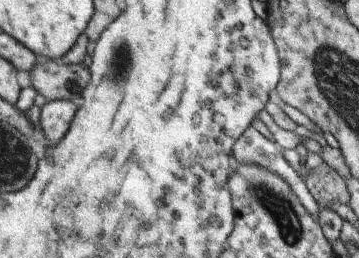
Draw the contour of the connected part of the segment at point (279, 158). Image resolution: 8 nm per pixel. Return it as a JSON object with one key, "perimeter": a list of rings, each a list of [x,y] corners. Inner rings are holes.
{"perimeter":[[[249,125],[241,133],[241,137],[233,143],[232,156],[241,165],[260,165],[263,169],[267,169],[271,175],[281,177],[289,185],[291,193],[297,197],[301,207],[311,215],[315,223],[319,223],[319,205],[311,197],[304,176],[299,175],[285,162],[283,155],[281,155],[282,150],[277,143],[269,141]]]}

